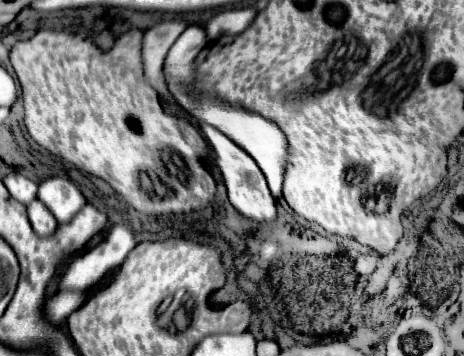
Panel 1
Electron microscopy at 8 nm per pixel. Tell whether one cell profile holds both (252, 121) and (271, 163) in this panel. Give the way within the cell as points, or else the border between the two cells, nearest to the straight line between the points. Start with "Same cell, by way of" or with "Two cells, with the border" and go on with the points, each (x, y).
Same cell, by way of (265, 142)

